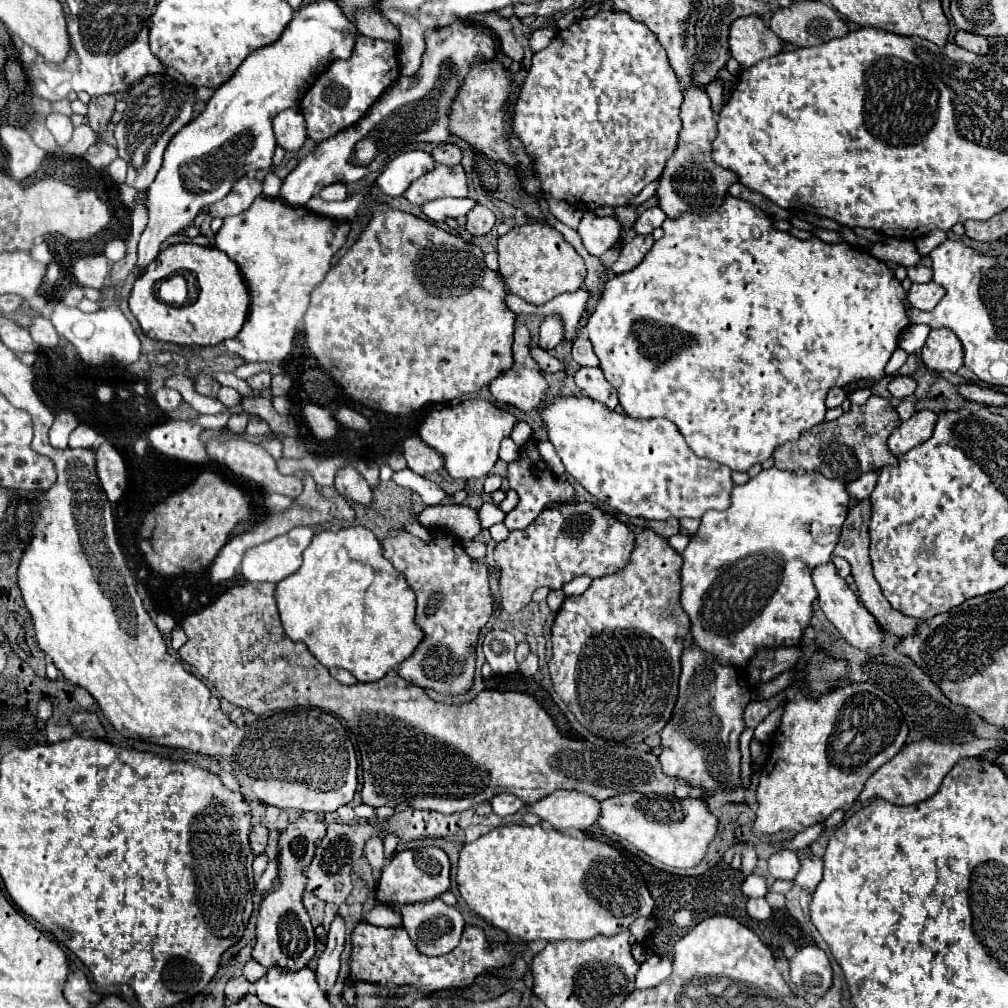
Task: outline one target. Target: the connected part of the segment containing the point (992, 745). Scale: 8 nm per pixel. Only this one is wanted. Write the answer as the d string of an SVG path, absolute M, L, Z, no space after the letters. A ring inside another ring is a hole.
M972 740L968 744L944 744L944 742L912 742L906 744L890 762L882 764L868 780L858 796L858 802L868 802L872 798L884 798L892 804L918 804L930 798L942 784L942 778L950 768L962 758L980 756L986 750L1000 750L1006 742L1000 740Z

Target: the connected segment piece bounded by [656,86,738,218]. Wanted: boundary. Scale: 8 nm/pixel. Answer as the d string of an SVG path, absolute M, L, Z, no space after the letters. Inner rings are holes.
M688 88L684 92L684 104L680 110L682 130L678 136L678 146L666 162L662 178L658 178L656 198L658 206L668 218L678 218L678 214L712 214L722 206L728 188L738 182L738 174L718 166L712 160L712 142L716 138L716 116L710 108L710 98L700 88Z

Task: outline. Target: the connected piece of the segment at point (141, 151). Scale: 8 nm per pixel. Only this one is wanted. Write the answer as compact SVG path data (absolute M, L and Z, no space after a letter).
M166 72L166 74L148 74L140 82L134 82L134 86L124 94L124 100L128 106L122 114L122 120L114 128L114 136L118 142L116 148L118 148L118 156L128 162L126 184L132 184L138 190L146 190L146 186L156 178L156 172L160 170L162 154L170 138L194 118L196 94L194 94L194 86Z

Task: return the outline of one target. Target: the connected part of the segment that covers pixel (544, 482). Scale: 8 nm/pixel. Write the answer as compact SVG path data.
M530 438L526 446L520 448L520 456L516 462L508 464L508 484L510 488L514 488L520 496L518 506L506 514L506 528L508 530L518 530L518 528L526 528L548 504L556 504L556 502L570 502L574 498L574 488L568 482L556 482L550 468L546 466L546 462L540 458L538 450L536 450L536 440Z

